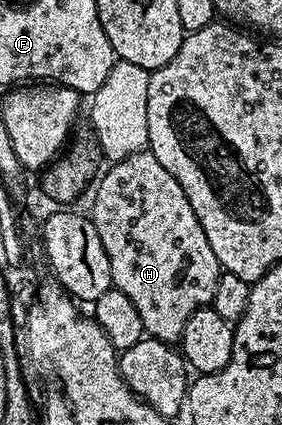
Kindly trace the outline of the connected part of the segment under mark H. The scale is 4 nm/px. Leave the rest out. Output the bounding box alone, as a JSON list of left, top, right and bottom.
[91,152,223,345]

